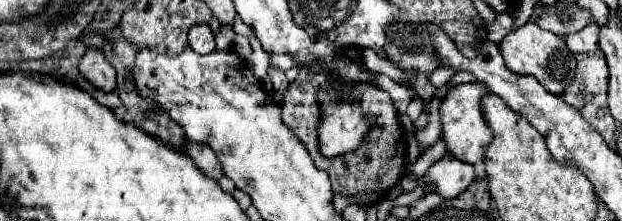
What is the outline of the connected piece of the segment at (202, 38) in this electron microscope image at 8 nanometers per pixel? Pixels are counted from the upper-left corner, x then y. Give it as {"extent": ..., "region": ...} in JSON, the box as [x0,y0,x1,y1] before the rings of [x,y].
{"extent":[189,25,215,55],"region":[[[197,25],[189,33],[189,47],[199,55],[209,55],[215,51],[215,35],[209,25]]]}

